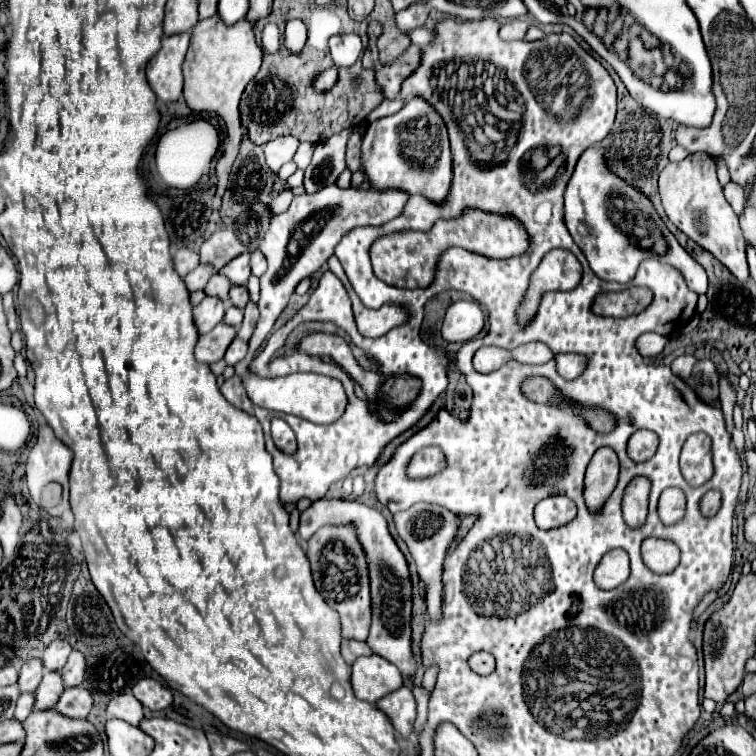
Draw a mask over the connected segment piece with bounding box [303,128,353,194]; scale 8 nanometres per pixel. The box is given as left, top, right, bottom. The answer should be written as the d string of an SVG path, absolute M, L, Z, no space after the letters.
M343 130L337 136L331 136L329 140L317 144L311 164L305 170L303 186L309 194L335 184L337 176L345 170L345 146L353 130Z

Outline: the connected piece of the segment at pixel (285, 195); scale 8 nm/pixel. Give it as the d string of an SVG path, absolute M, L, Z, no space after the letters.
M287 188L287 190L283 190L283 192L281 192L277 198L273 198L273 200L267 204L267 208L269 208L271 216L277 216L277 214L285 212L285 210L289 208L291 200L293 200L293 194L291 194L291 190L289 190L289 188Z

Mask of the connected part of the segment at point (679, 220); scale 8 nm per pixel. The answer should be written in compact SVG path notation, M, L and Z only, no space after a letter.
M689 154L685 160L673 164L669 162L659 174L659 196L669 220L685 232L701 248L709 250L717 260L721 260L737 280L749 278L747 258L745 258L745 240L739 228L739 220L723 196L723 190L717 182L715 160L707 154Z

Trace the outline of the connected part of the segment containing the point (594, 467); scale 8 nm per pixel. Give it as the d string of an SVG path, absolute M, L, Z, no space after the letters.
M609 447L599 448L593 455L585 474L585 500L589 508L597 510L609 498L617 484L619 460Z

